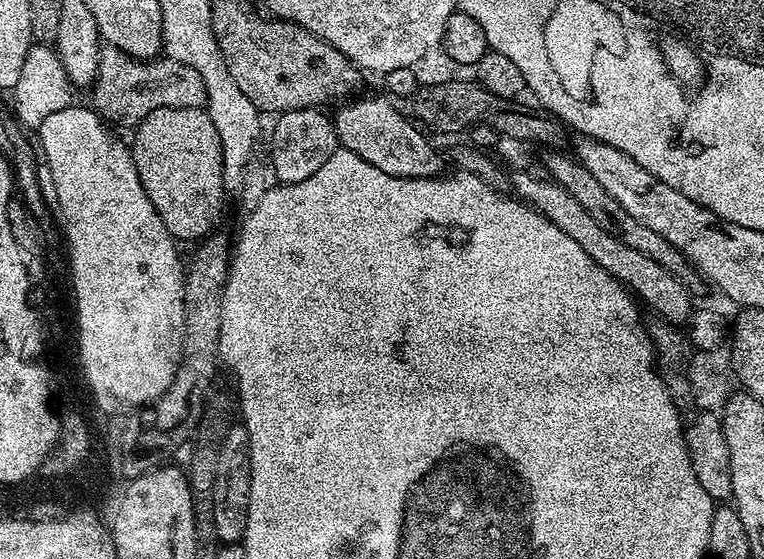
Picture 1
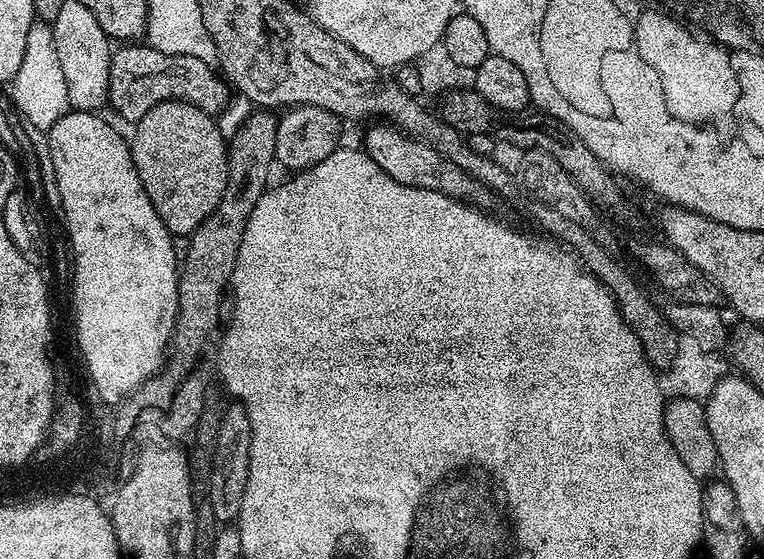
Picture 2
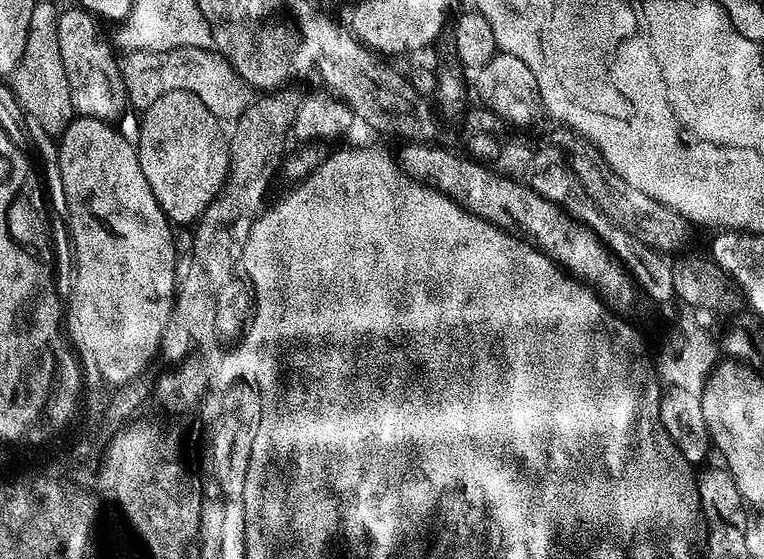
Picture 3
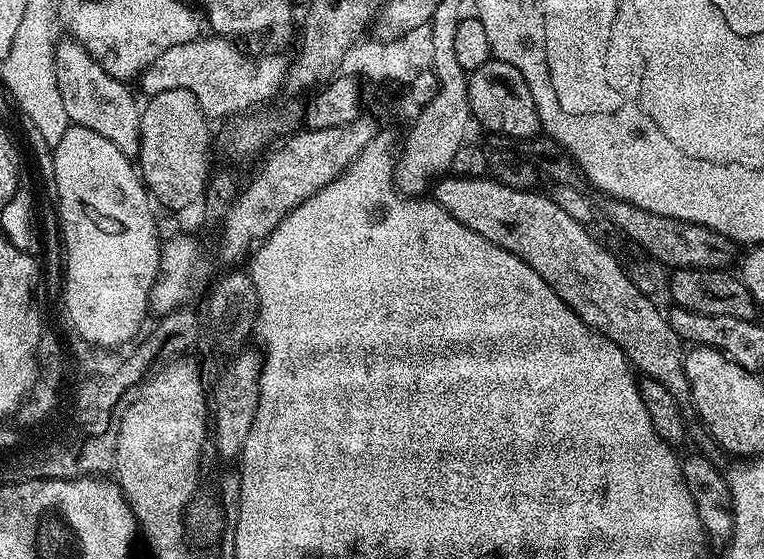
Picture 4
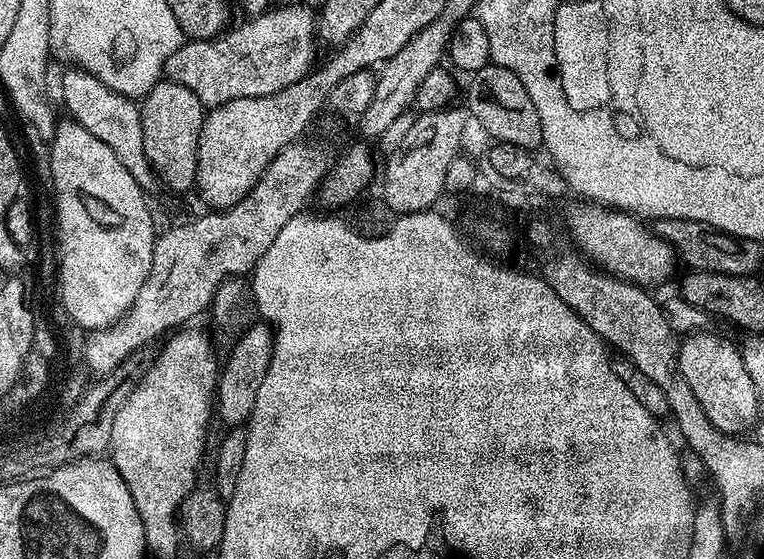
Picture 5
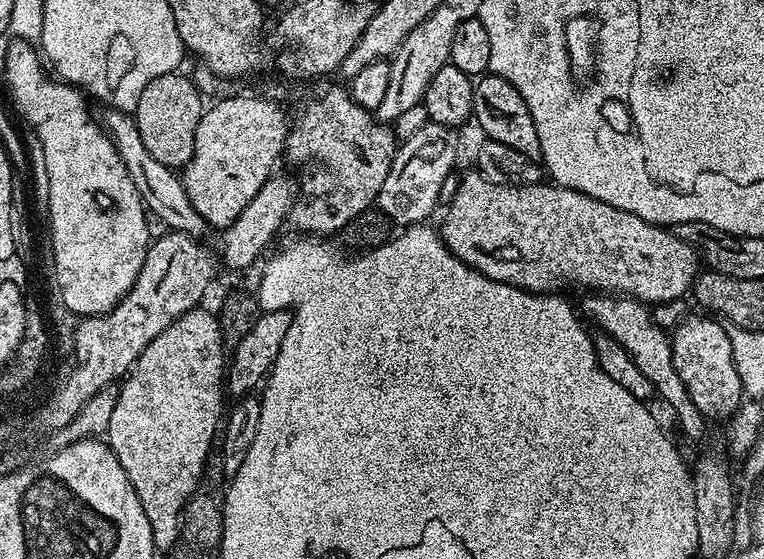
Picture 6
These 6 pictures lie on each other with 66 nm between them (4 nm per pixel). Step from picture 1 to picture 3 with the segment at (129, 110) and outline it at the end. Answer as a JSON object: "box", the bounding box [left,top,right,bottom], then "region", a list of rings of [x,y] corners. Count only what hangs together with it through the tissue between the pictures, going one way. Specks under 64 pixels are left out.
{"box":[122,48,254,122],"region":[[[175,48],[165,52],[131,51],[122,60],[124,89],[128,103],[134,109],[143,110],[150,107],[162,94],[170,90],[186,90],[210,110],[221,122],[235,122],[240,119],[254,99],[251,87],[235,72],[228,61],[212,48]]]}

